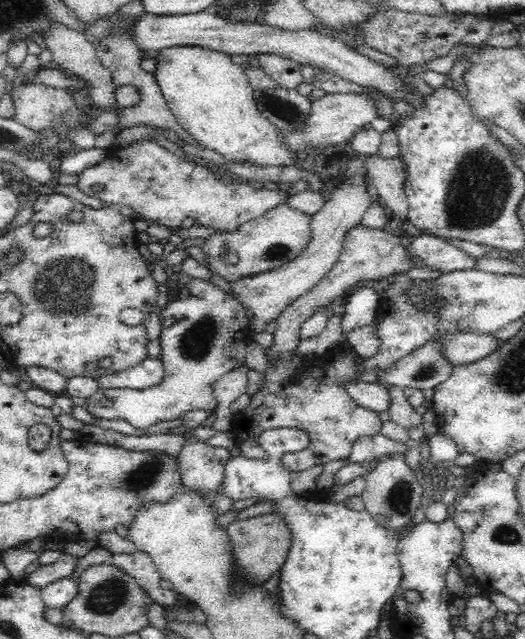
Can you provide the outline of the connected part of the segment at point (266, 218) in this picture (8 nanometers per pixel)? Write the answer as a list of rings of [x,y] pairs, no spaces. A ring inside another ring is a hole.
[[[283,204],[268,210],[261,217],[248,220],[230,233],[212,234],[201,246],[203,252],[207,254],[207,260],[209,260],[209,272],[223,276],[227,282],[233,282],[241,276],[267,272],[267,270],[273,270],[285,262],[293,260],[305,250],[307,242],[311,240],[310,220],[311,216],[308,214]],[[226,250],[236,252],[238,258],[236,263],[231,264],[223,261],[221,253]]]

